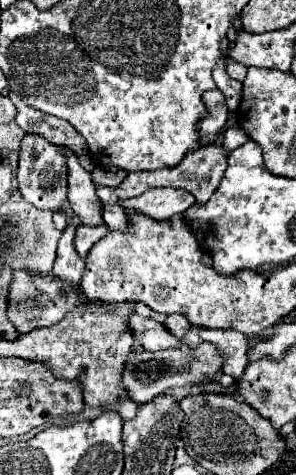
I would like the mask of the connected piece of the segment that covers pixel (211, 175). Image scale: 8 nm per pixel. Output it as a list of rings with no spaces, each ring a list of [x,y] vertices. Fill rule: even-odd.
[[[209,144],[209,146],[201,146],[195,152],[189,152],[185,156],[185,160],[181,160],[173,168],[163,168],[163,170],[153,170],[153,172],[129,172],[129,176],[115,188],[115,194],[119,198],[133,198],[151,188],[173,186],[173,188],[185,188],[187,192],[191,192],[195,196],[197,204],[205,204],[211,198],[211,194],[217,190],[217,186],[225,174],[225,168],[227,168],[227,156],[223,152],[223,146]]]

